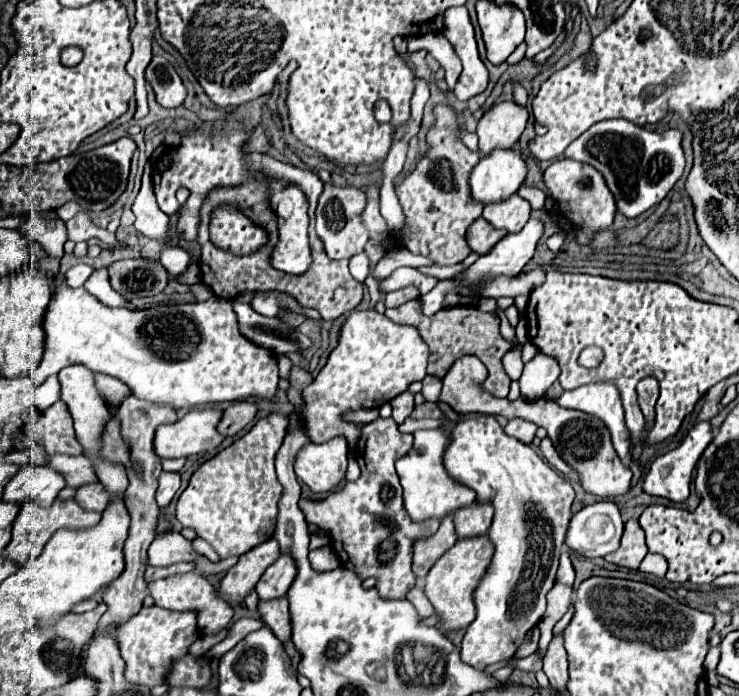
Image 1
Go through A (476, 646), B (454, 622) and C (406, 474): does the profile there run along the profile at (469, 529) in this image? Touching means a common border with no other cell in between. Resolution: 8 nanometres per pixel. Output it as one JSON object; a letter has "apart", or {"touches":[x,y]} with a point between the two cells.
{"A":{"touches":[493,512]},"B":{"touches":[472,536]},"C":{"touches":[464,506]}}

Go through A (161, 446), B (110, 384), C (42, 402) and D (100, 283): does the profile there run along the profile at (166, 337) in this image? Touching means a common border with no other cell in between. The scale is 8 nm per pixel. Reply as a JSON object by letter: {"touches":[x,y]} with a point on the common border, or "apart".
{"A":{"touches":[203,405]},"B":{"touches":[116,379]},"C":{"touches":[46,379]},"D":{"touches":[100,301]}}

